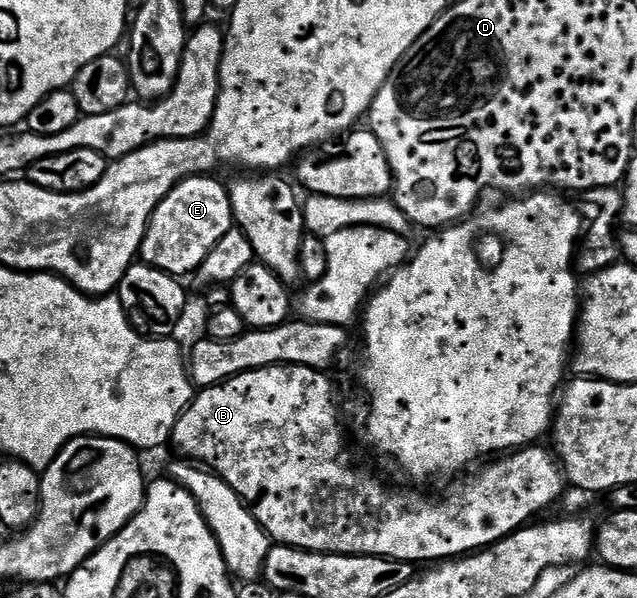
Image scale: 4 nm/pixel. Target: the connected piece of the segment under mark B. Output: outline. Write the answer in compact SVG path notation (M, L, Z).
M269 366L268 368L260 368L259 370L253 370L252 372L244 372L243 374L237 374L232 376L226 382L221 382L215 386L207 386L205 388L199 389L194 395L194 401L191 402L190 407L183 412L181 416L176 420L174 425L174 432L172 435L172 446L175 446L179 450L181 457L183 459L189 460L194 464L201 464L205 469L209 470L210 473L216 475L220 480L224 480L224 484L228 484L228 488L232 488L232 492L236 492L236 496L240 496L242 501L250 507L252 516L260 524L260 528L264 528L264 532L268 535L271 540L273 540L279 546L293 546L296 550L311 550L312 552L320 552L321 554L370 554L374 558L391 558L397 562L413 562L415 564L421 564L421 562L430 562L426 564L437 564L443 560L453 560L455 558L461 558L467 554L473 554L480 550L485 550L487 546L495 546L502 538L507 538L510 534L515 534L518 530L521 530L523 526L533 523L535 519L539 516L537 514L542 514L550 505L561 503L562 495L566 493L568 489L568 483L566 480L565 473L555 455L551 453L549 449L545 450L545 445L535 444L533 446L524 446L520 450L516 450L507 453L505 456L495 457L493 460L487 461L485 465L481 467L482 471L479 472L475 478L470 478L466 483L458 482L450 491L447 492L443 498L429 498L426 494L417 494L414 490L389 490L384 483L378 478L373 478L370 474L365 474L362 470L353 470L350 467L350 454L346 451L346 434L342 431L342 422L338 419L338 406L334 403L334 386L330 383L329 373L323 372L321 370L313 370L307 366Z

